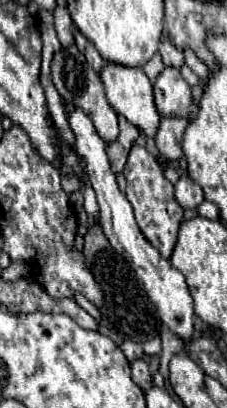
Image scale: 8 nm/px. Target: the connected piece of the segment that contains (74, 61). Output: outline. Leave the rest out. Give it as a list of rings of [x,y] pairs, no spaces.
[[[75,44],[69,48],[63,48],[59,54],[55,54],[53,64],[51,64],[51,76],[53,76],[53,84],[59,90],[61,98],[65,102],[71,102],[77,108],[81,108],[93,120],[99,136],[105,142],[115,142],[115,138],[119,136],[118,115],[113,112],[113,108],[109,106],[109,102],[105,98],[99,74],[95,70],[91,70],[91,66],[87,66],[87,60],[83,58],[83,54],[77,50]]]

